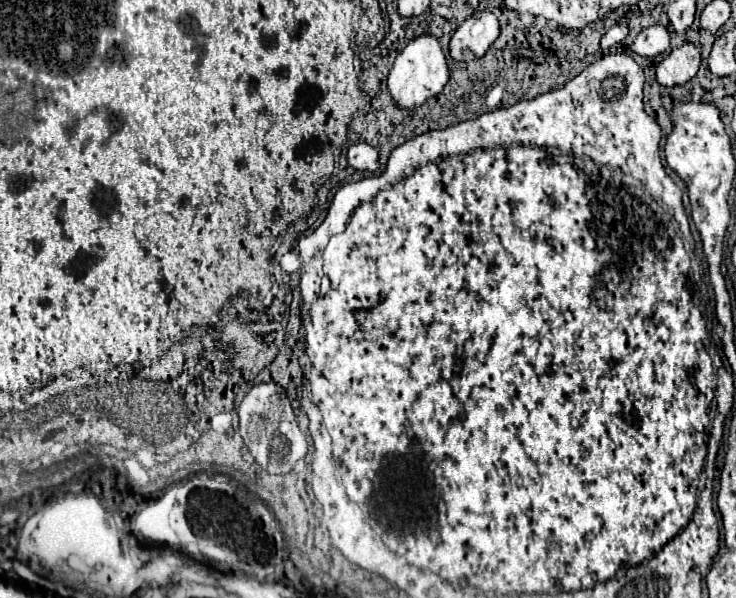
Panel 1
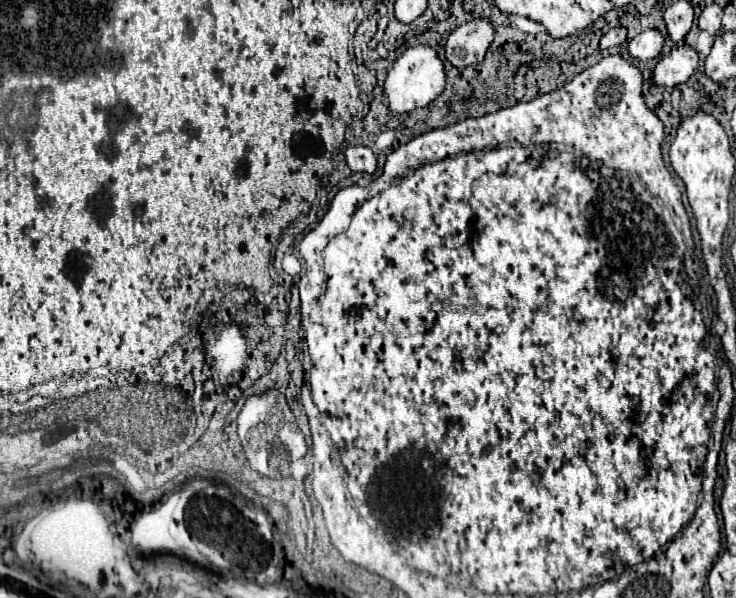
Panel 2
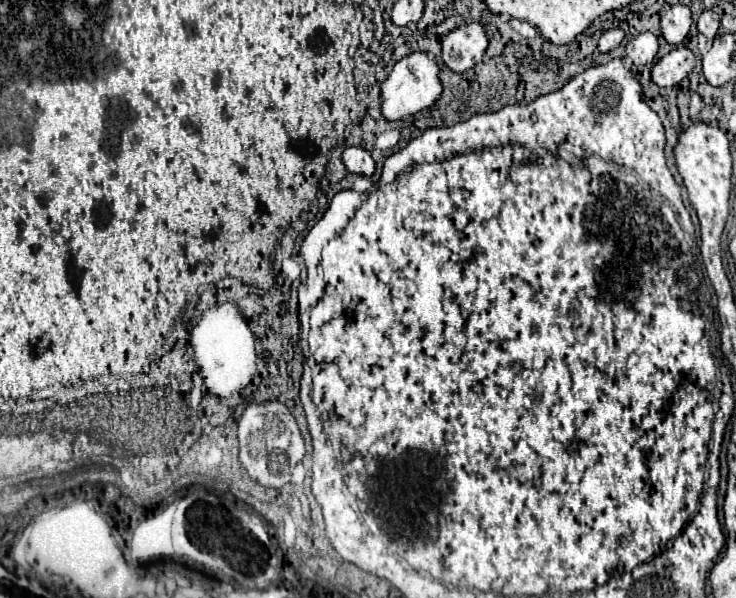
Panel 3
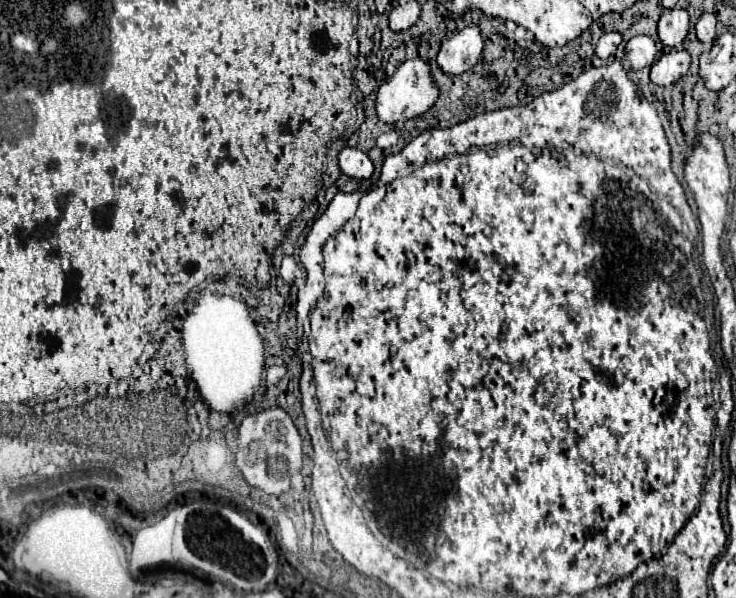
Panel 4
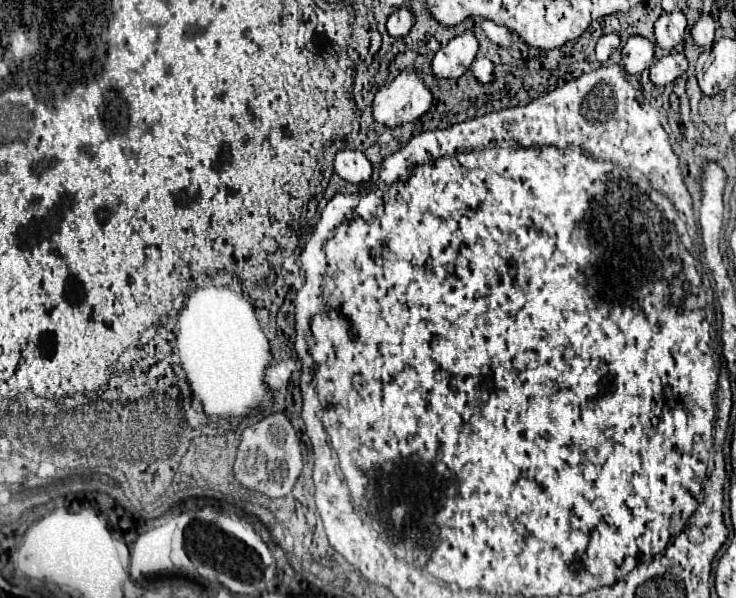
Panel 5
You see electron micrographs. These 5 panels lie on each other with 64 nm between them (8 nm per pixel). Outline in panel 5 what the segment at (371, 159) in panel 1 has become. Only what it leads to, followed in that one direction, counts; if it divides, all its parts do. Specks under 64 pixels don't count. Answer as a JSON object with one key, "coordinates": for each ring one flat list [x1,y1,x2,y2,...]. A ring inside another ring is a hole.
{"coordinates":[[340,150,334,160,334,172,348,182,366,182,372,176,372,164,358,150]]}

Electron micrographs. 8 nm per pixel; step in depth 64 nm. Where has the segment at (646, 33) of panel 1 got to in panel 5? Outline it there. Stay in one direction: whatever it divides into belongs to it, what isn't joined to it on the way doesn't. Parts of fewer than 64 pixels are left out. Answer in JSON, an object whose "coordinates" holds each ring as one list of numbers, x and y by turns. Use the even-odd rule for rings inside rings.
{"coordinates":[[632,36,622,52,622,62,628,74,638,74,652,66,654,44,644,36]]}

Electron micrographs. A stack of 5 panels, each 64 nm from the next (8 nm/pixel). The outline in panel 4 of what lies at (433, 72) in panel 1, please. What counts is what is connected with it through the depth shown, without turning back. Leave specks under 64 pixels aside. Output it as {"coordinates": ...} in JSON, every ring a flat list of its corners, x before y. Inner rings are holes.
{"coordinates":[[422,58,406,60,396,68,396,72,386,82,382,82,382,86,378,90,378,96,376,96,378,118,382,122,396,124,396,122,404,122,404,120,410,120,414,116,420,116,436,102,438,94,440,94,440,90,432,80,428,62]]}

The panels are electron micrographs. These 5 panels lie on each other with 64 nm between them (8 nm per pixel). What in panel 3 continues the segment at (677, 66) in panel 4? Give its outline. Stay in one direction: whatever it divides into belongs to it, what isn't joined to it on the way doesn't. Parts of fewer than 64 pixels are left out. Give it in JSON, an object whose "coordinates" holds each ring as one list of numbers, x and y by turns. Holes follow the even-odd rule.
{"coordinates":[[674,46,652,68,652,82,658,86,676,86,694,70,694,54,686,46]]}

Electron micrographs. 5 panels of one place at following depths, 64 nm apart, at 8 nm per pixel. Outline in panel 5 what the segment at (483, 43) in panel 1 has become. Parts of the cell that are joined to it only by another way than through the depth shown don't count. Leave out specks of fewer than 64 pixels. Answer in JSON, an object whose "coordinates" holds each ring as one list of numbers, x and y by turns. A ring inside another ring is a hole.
{"coordinates":[[466,30,436,52,432,60,432,70,440,78,460,78,472,66,476,54,478,40,472,30]]}

